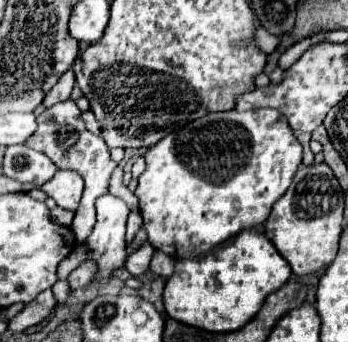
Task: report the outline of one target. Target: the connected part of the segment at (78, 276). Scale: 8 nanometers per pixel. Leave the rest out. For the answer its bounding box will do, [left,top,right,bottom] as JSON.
[67,261,99,289]

